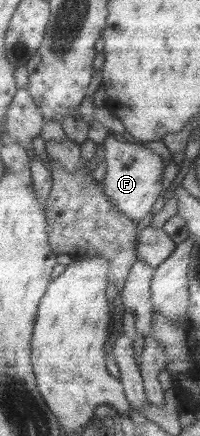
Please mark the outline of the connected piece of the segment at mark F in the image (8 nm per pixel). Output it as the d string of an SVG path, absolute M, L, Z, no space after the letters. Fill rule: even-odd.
M109 133L105 136L102 145L105 177L101 182L101 190L117 211L137 224L143 216L147 215L155 199L164 192L161 184L163 161L159 155L137 144L137 141L135 143L117 141Z

